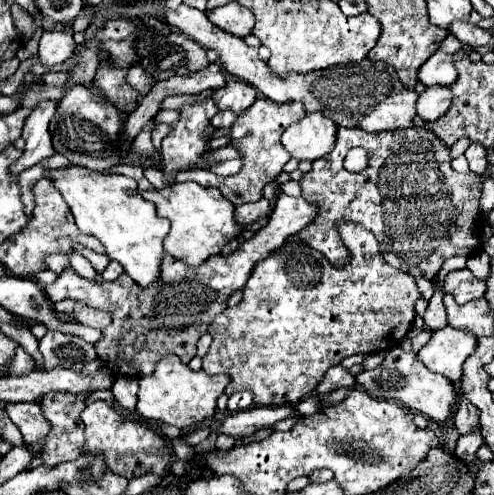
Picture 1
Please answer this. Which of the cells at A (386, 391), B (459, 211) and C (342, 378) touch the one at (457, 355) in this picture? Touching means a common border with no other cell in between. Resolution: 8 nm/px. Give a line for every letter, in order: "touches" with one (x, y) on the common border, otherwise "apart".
A: touches (434, 370)
B: apart
C: apart

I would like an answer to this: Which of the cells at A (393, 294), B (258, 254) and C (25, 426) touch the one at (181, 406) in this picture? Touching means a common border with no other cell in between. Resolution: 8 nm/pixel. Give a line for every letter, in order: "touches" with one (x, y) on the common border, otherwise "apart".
A: touches (219, 373)
B: touches (159, 360)
C: apart

